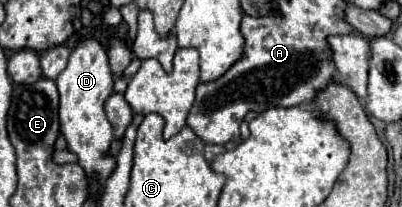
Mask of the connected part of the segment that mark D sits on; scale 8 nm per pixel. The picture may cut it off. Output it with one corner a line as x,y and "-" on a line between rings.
95,37
83,39
69,57
67,69
55,79
61,103
59,103
59,119
61,119
61,133
69,143
69,151
77,153
79,165
91,177
91,173
99,173
99,183
103,185
105,177
111,175
115,169
115,159
105,157
111,139
113,127
105,115
105,101
113,93
113,73
109,67
109,55
101,41

